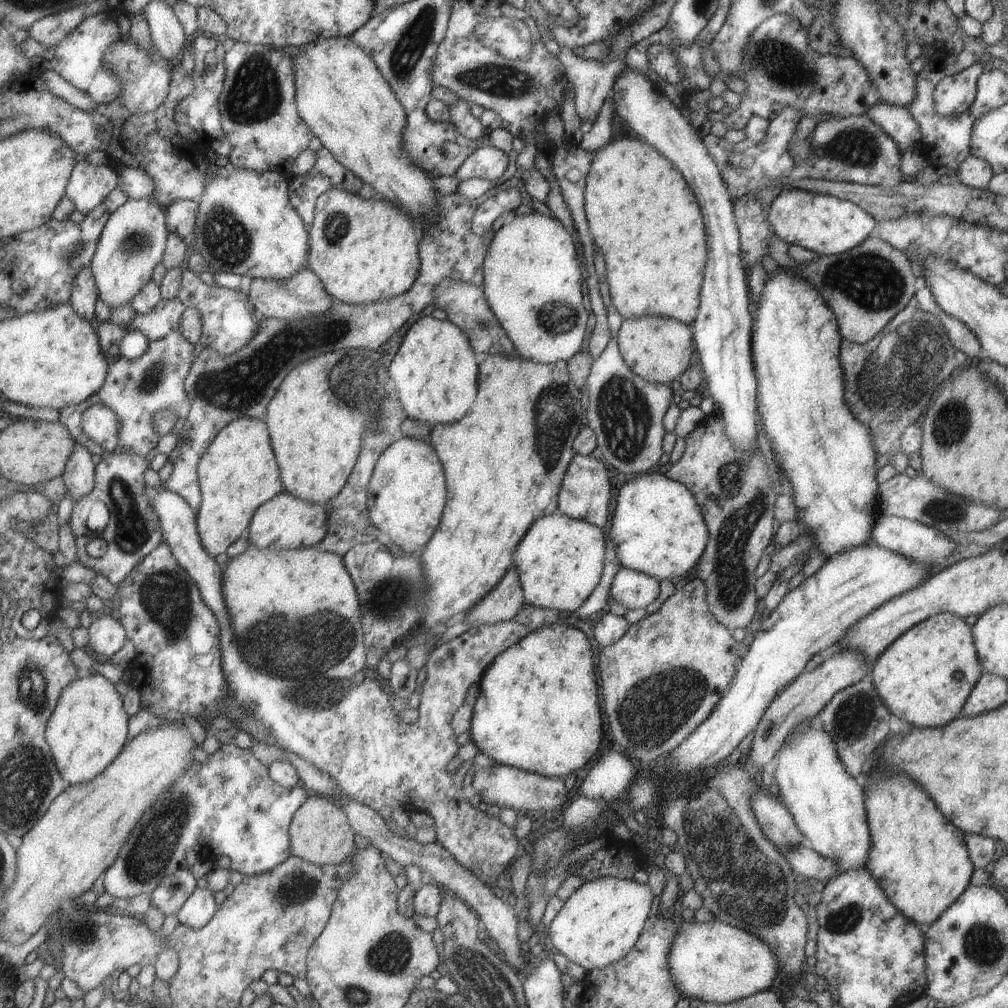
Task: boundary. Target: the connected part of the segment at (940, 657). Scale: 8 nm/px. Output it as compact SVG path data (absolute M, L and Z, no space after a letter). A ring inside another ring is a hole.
M952 613L932 615L930 618L916 624L916 626L909 628L902 636L892 641L892 644L889 644L888 648L884 649L884 652L879 654L879 657L874 661L872 669L874 686L876 686L880 698L885 702L889 711L894 716L898 716L900 720L909 722L910 725L916 725L917 727L941 727L963 714L963 708L967 698L983 672L983 666L980 664L980 659L974 644L973 627L966 623L965 618L953 615Z

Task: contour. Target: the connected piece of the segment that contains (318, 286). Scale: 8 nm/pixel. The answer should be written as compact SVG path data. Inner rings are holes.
M302 267L295 272L294 278L252 279L249 297L259 314L273 319L304 320L311 316L326 315L333 299L326 292L323 282L310 267Z

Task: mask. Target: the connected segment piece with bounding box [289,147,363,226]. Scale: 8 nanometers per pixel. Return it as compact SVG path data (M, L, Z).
M326 147L316 152L317 161L304 174L289 178L290 204L310 226L315 217L316 199L327 190L344 189L359 193L363 182L349 171Z

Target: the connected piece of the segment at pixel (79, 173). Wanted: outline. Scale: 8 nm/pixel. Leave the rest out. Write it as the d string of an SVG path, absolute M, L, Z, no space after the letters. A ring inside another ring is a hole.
M80 161L75 164L65 194L72 200L75 209L85 215L94 210L112 192L112 189L117 188L118 181L119 174L108 165L96 166L86 161Z

